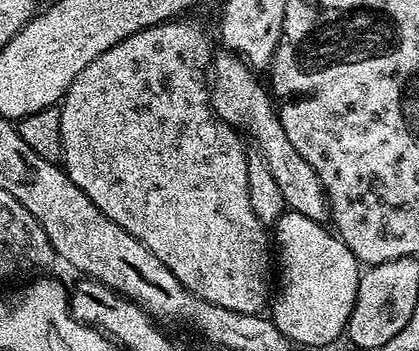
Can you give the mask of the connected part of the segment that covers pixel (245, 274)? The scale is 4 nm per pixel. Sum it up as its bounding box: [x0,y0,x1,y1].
[59,18,274,314]

